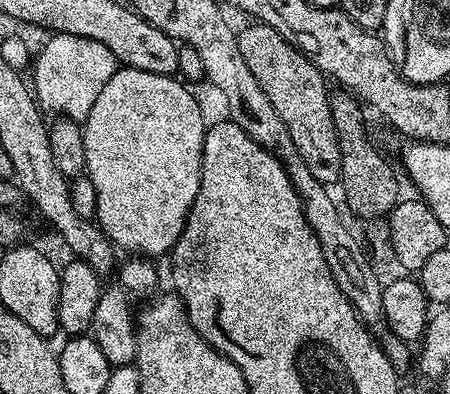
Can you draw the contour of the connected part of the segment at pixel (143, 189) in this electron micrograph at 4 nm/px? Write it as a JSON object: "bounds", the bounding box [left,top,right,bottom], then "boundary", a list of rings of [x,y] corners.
{"bounds":[82,66,206,257],"boundary":[[[121,66],[114,73],[114,77],[110,77],[110,81],[106,81],[106,85],[102,85],[102,93],[98,93],[94,106],[90,108],[87,119],[83,120],[82,123],[84,144],[86,145],[86,165],[84,170],[88,179],[94,181],[94,189],[98,191],[98,209],[96,210],[95,222],[99,223],[101,229],[107,233],[109,240],[117,248],[125,247],[128,253],[135,253],[140,257],[167,256],[171,252],[173,245],[178,241],[178,237],[186,225],[188,210],[194,205],[194,197],[198,197],[206,122],[204,123],[204,115],[200,112],[200,107],[196,104],[195,97],[183,85],[185,86],[179,78],[170,75],[159,75],[142,69]]]}

